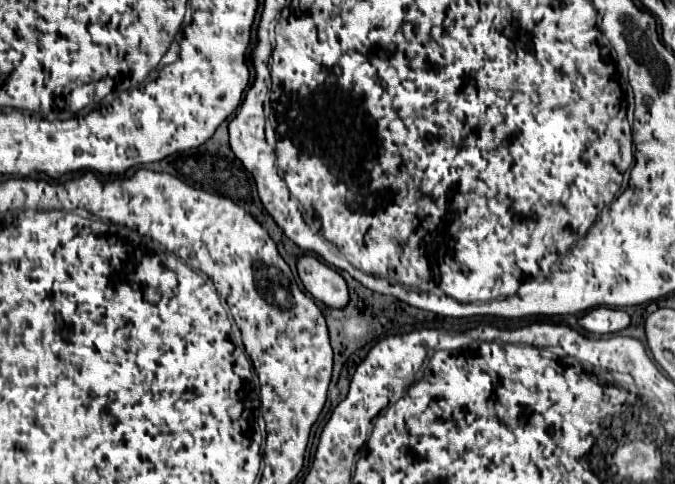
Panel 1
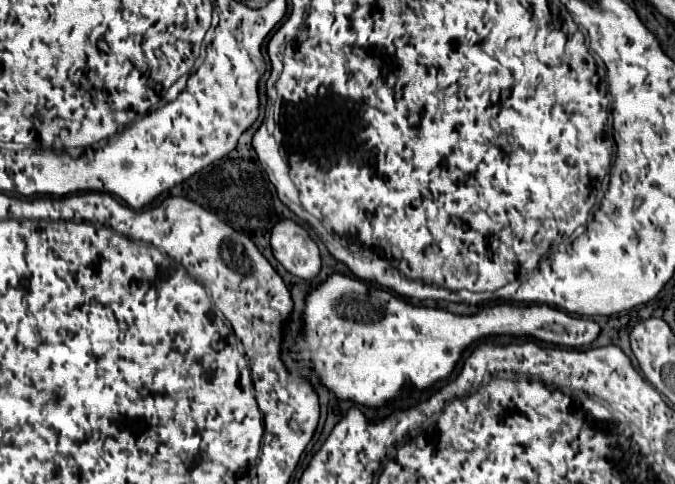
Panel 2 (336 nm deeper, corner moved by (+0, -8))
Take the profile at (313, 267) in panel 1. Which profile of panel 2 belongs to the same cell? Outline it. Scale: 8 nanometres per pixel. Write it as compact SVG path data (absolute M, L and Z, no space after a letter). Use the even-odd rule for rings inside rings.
M281 220L271 232L273 256L279 264L301 280L315 280L321 272L321 256L317 244L293 220Z

